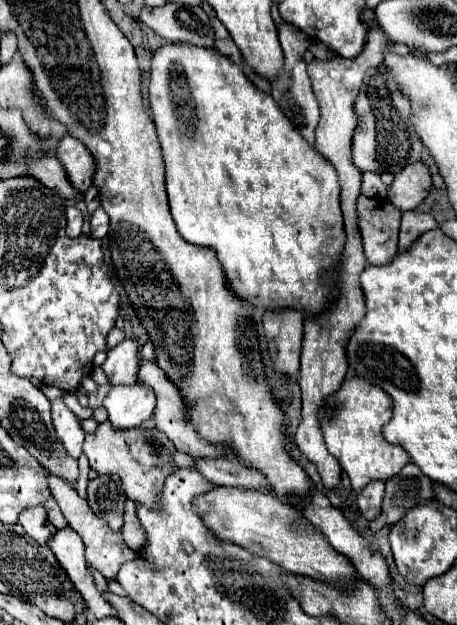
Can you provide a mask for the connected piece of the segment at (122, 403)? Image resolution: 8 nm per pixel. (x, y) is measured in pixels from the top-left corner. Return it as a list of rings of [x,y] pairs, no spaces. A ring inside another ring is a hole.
[[[145,384],[113,386],[103,406],[115,428],[133,428],[145,424],[155,410],[155,394]]]

